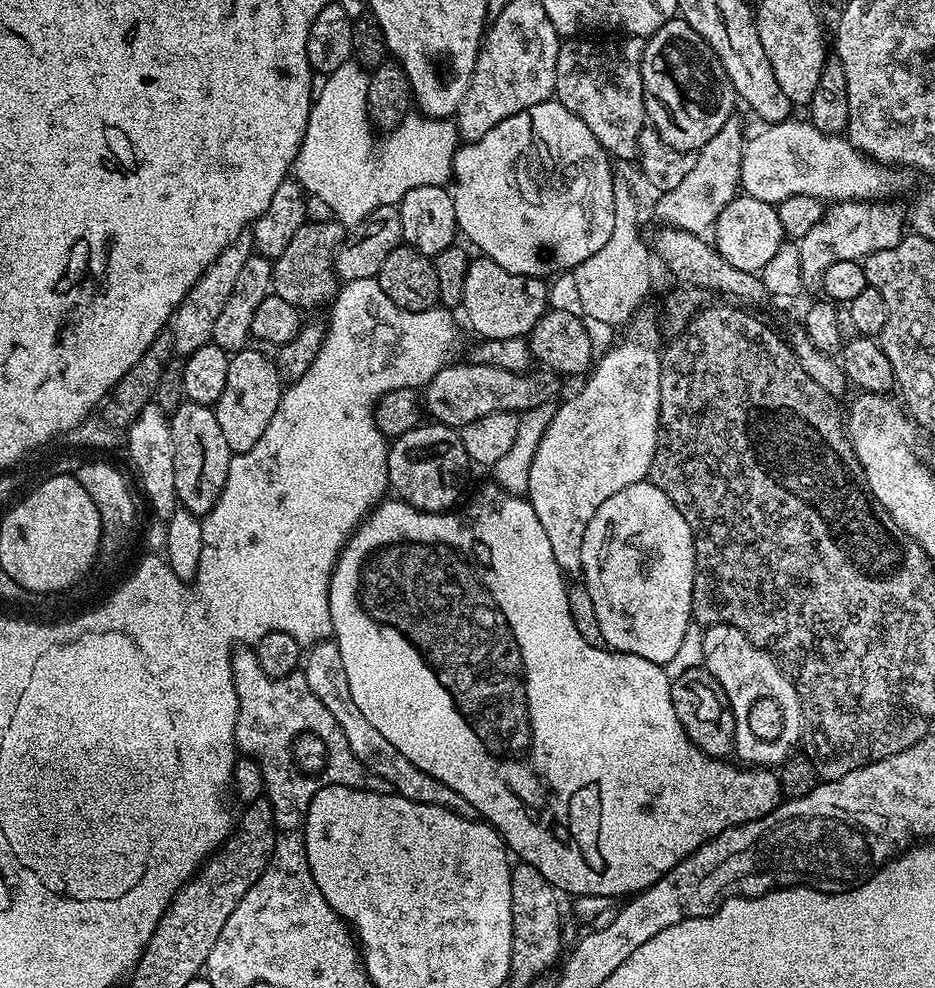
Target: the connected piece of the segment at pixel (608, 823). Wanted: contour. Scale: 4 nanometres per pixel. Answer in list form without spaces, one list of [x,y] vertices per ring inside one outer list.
[[[489,482],[473,498],[472,505],[465,510],[464,516],[460,510],[423,512],[410,506],[405,500],[388,498],[377,504],[364,517],[363,524],[353,532],[351,540],[344,545],[344,549],[336,560],[336,568],[333,570],[328,583],[330,631],[333,632],[331,635],[334,637],[334,643],[342,654],[342,667],[346,669],[346,682],[350,682],[350,694],[354,706],[358,706],[358,710],[362,710],[366,722],[370,722],[370,726],[374,726],[374,730],[378,730],[378,734],[382,734],[382,738],[386,738],[386,742],[390,742],[390,746],[394,746],[394,750],[398,750],[398,754],[410,758],[410,762],[414,762],[414,766],[418,766],[418,770],[426,770],[426,774],[430,774],[438,782],[446,782],[446,786],[458,790],[458,794],[462,794],[462,798],[466,798],[466,802],[470,802],[470,806],[474,806],[477,813],[503,836],[509,853],[513,857],[519,858],[523,863],[534,866],[542,874],[542,878],[549,880],[561,893],[569,892],[569,897],[572,898],[578,896],[624,898],[629,894],[643,892],[651,884],[658,882],[658,878],[662,878],[662,874],[666,874],[671,868],[678,866],[678,862],[685,860],[691,852],[698,851],[709,838],[716,836],[718,832],[726,830],[734,824],[758,820],[766,815],[770,811],[770,806],[775,805],[778,800],[778,776],[775,771],[764,766],[744,766],[739,772],[735,768],[735,766],[737,767],[735,763],[725,762],[714,756],[707,756],[702,750],[698,750],[694,746],[694,742],[690,742],[686,730],[682,730],[682,722],[678,722],[678,714],[674,714],[674,702],[670,702],[672,681],[665,674],[663,667],[650,662],[644,656],[626,654],[619,650],[609,650],[604,646],[598,648],[590,646],[586,642],[586,638],[582,638],[582,634],[578,634],[578,630],[574,626],[574,618],[570,618],[569,585],[564,584],[564,580],[566,580],[565,573],[560,571],[558,562],[554,562],[554,553],[550,550],[550,538],[546,538],[546,530],[542,530],[542,522],[538,522],[538,514],[534,514],[534,506],[523,495],[507,492],[499,484]]]

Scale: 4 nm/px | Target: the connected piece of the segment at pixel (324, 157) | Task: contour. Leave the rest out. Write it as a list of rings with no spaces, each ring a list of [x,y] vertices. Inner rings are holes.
[[[355,62],[338,66],[338,70],[323,77],[324,85],[321,88],[319,85],[315,93],[306,134],[294,165],[295,179],[300,181],[305,193],[330,202],[333,217],[345,226],[360,224],[371,212],[378,210],[378,206],[399,205],[400,199],[414,190],[414,186],[445,187],[453,179],[452,163],[462,140],[455,119],[423,114],[409,114],[397,128],[381,135],[381,140],[375,140],[372,137],[374,125],[367,110],[368,79],[369,73]]]

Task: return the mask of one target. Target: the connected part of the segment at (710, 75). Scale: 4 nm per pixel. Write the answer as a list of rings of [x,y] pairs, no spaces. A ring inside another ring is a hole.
[[[682,18],[667,20],[653,36],[647,37],[642,62],[642,94],[644,95],[644,114],[647,123],[670,146],[679,152],[699,152],[728,120],[733,119],[732,107],[738,104],[738,97],[732,88],[722,62],[710,50],[710,46]]]

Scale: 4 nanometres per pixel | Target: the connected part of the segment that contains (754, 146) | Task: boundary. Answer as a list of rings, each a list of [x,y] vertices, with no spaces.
[[[789,118],[779,124],[761,127],[761,132],[745,143],[740,186],[747,195],[775,205],[794,194],[810,194],[825,202],[884,202],[896,198],[892,196],[907,186],[907,171],[879,164],[857,150],[843,135],[825,136],[810,122],[796,119]]]

